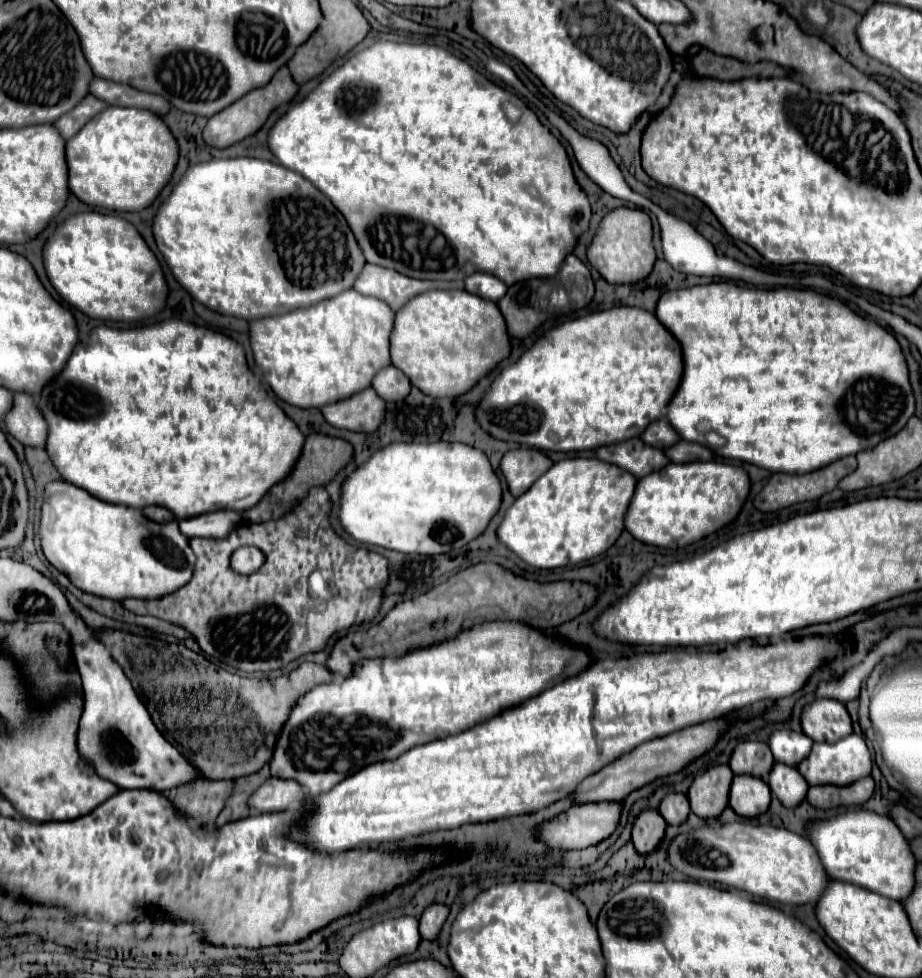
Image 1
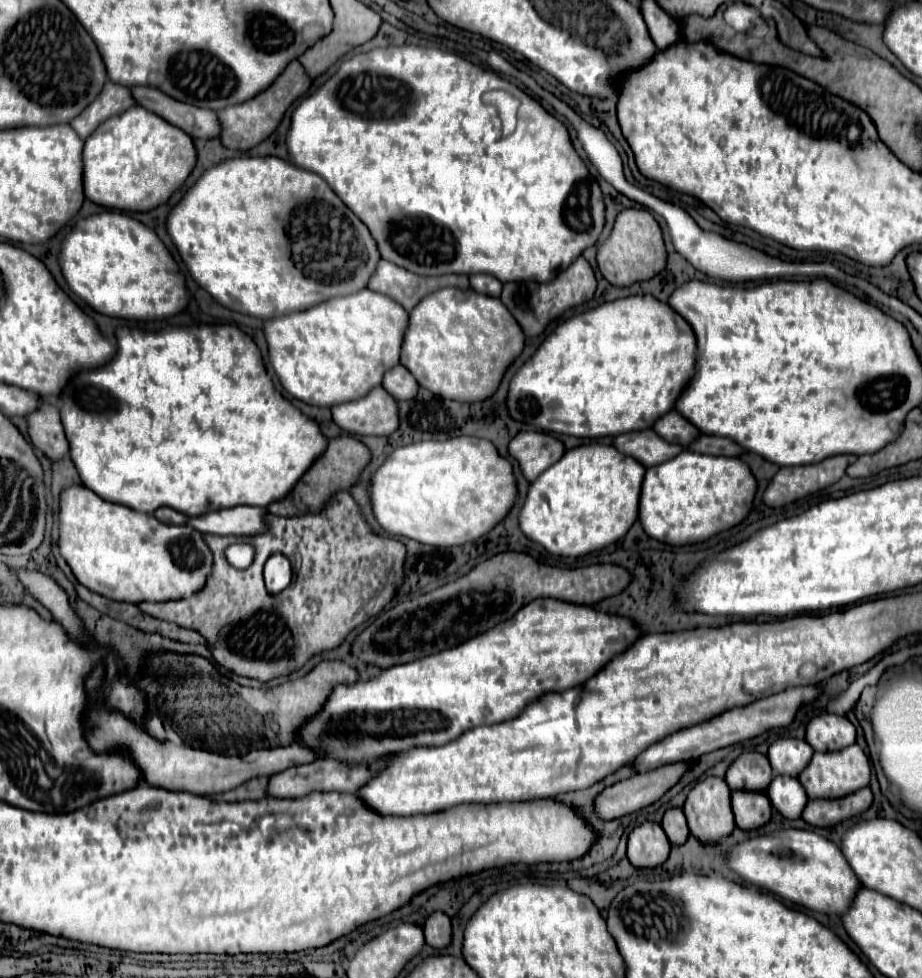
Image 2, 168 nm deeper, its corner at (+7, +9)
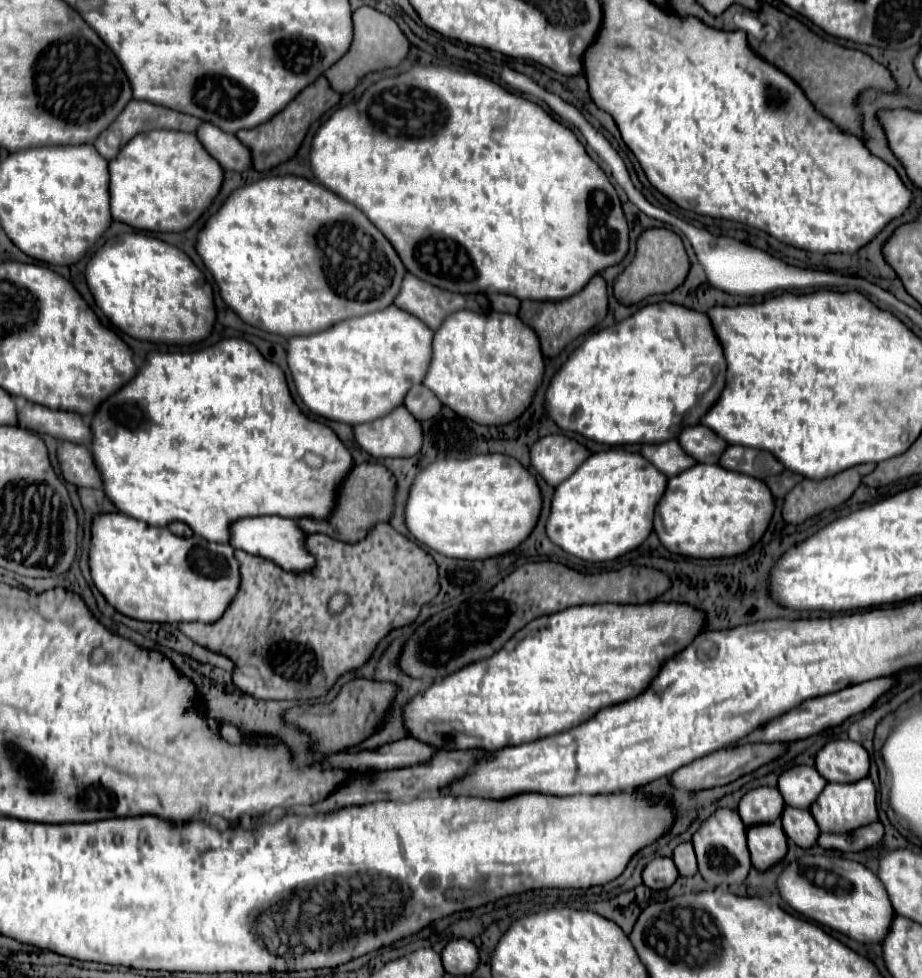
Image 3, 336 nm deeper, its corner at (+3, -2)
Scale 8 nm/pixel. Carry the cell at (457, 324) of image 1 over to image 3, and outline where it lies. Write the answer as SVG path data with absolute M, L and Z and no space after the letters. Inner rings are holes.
M457 311L435 331L433 359L423 385L461 417L479 425L505 425L529 409L543 373L539 337L517 315Z

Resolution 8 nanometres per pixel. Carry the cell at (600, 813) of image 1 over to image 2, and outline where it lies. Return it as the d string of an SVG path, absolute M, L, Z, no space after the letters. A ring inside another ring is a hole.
M685 762L685 764L667 764L665 768L657 768L653 772L635 774L635 776L627 778L631 782L617 782L617 784L605 788L603 792L599 792L595 796L595 816L599 820L603 820L603 822L609 822L609 820L621 818L621 816L625 816L629 812L635 812L639 808L645 808L645 806L657 802L683 776L683 772L687 770L687 766L689 766L689 762Z

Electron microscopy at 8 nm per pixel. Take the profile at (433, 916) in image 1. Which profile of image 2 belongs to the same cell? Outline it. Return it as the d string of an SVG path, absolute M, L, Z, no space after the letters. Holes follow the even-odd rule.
M433 912L423 924L425 942L433 948L443 948L451 940L451 920L445 912Z

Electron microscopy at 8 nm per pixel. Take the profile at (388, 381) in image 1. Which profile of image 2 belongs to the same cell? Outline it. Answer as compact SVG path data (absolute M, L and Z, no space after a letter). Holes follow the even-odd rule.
M401 364L389 368L385 374L383 374L383 382L381 386L391 394L395 396L395 400L411 400L415 394L417 394L417 380L409 374L409 370Z

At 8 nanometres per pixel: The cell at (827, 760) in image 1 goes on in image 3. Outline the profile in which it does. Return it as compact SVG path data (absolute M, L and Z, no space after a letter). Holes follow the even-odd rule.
M865 777L865 779L861 779L857 783L849 783L849 785L827 783L827 787L819 795L817 803L811 805L811 815L815 817L819 829L827 831L827 833L847 833L847 831L855 831L859 827L865 827L865 825L877 821L879 819L877 791L875 791L873 781L869 777Z

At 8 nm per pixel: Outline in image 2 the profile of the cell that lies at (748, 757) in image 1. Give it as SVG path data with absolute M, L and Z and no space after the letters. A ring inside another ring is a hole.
M759 752L741 754L725 774L729 788L753 788L759 792L769 786L771 778L773 770L769 766L769 760Z

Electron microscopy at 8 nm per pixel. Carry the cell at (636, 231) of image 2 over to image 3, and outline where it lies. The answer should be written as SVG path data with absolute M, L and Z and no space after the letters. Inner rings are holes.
M647 229L637 241L637 255L631 267L627 267L615 281L613 293L619 303L635 305L649 295L657 293L671 293L679 285L683 285L689 273L689 257L685 253L681 237L671 229Z

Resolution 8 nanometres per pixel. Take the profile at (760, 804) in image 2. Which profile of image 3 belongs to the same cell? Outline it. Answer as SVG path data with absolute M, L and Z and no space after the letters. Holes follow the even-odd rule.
M779 821L771 825L755 825L747 829L747 841L753 867L761 873L769 871L787 855L787 837Z

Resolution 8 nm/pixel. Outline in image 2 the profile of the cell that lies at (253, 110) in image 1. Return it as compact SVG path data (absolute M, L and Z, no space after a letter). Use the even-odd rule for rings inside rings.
M293 60L287 64L287 68L281 72L281 76L263 92L259 92L257 96L241 102L241 104L233 104L227 106L223 110L217 112L219 124L221 124L221 132L219 132L219 140L225 148L233 148L233 150L247 150L255 144L259 144L261 140L265 140L281 122L285 110L289 108L289 104L299 98L301 94L305 94L311 86L311 78L305 74L303 66Z

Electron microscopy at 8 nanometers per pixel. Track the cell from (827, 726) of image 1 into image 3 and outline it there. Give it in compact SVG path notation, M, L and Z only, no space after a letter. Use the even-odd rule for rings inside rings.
M831 741L815 759L819 775L829 783L855 783L869 775L869 755L853 741Z

